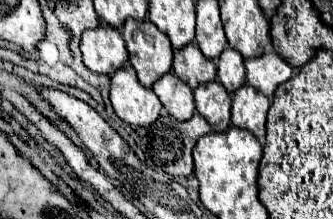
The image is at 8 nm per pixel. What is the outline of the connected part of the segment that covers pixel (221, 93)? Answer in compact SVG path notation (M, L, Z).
M217 80L199 84L195 90L195 106L197 112L211 124L215 132L223 132L231 124L231 98L223 84Z

